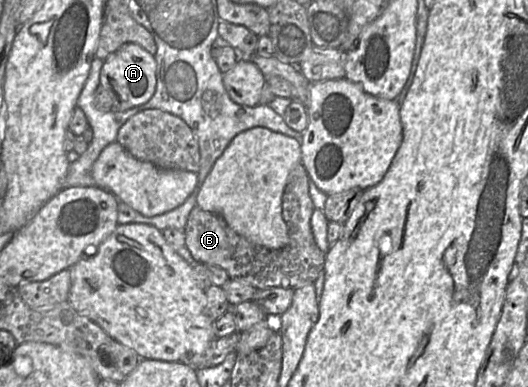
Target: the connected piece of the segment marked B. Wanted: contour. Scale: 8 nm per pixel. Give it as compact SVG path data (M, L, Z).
M299 163L290 171L282 196L282 216L289 235L289 242L284 248L271 250L256 245L232 230L222 217L198 206L190 212L183 230L185 247L196 262L218 266L227 272L230 279L257 290L271 287L298 289L313 284L324 268L326 253L317 246L311 230L310 221L314 210L309 193L309 176Z

